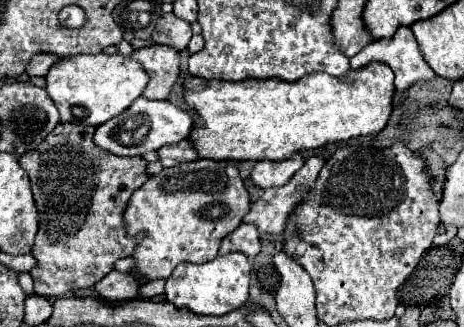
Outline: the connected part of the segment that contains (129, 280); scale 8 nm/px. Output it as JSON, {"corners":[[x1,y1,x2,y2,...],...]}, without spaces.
{"corners":[[112,270,110,274,106,274,98,284,94,284,94,294,108,302,108,304,116,304,116,302,124,302,124,300,134,300,138,294,138,280,132,274,122,274]]}

